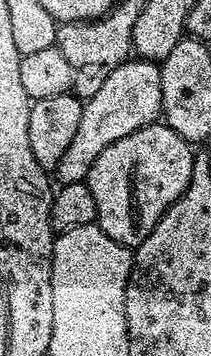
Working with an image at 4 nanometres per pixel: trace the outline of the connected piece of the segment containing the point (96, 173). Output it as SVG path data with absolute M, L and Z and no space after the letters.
M154 123L139 131L131 131L131 135L119 139L119 143L111 143L111 147L107 147L107 151L103 151L99 159L95 159L87 178L91 195L95 195L96 225L120 245L135 247L143 243L143 239L151 235L167 207L175 203L175 199L179 199L183 191L187 191L187 183L191 183L194 156L194 146L164 123Z

